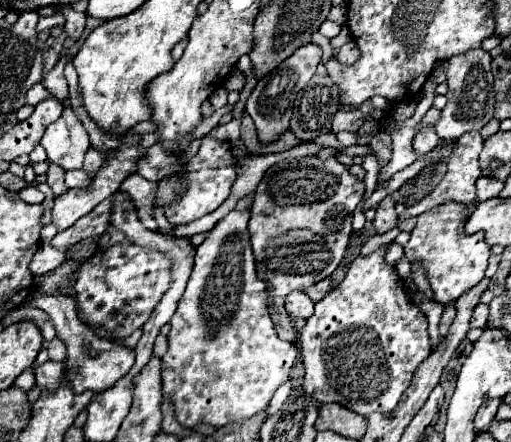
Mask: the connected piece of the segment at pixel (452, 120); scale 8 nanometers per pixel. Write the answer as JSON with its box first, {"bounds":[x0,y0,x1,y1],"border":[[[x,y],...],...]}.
{"bounds":[434,48,494,138],"border":[[[482,48],[456,54],[448,58],[446,68],[446,82],[448,82],[448,104],[444,106],[438,124],[434,130],[438,138],[460,138],[464,132],[480,130],[494,118],[494,88],[492,88],[492,72],[490,72],[490,54]]]}

